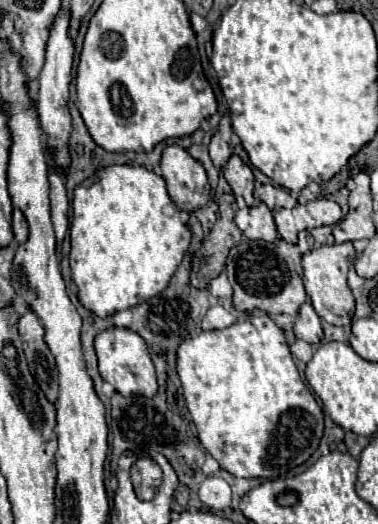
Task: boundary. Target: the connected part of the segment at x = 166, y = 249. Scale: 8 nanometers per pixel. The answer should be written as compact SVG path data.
M108 166L84 180L74 190L72 210L74 218L70 224L70 268L72 280L78 286L78 298L86 310L100 318L108 318L166 290L184 258L184 252L188 250L192 234L180 220L180 210L170 200L162 176L142 166Z

